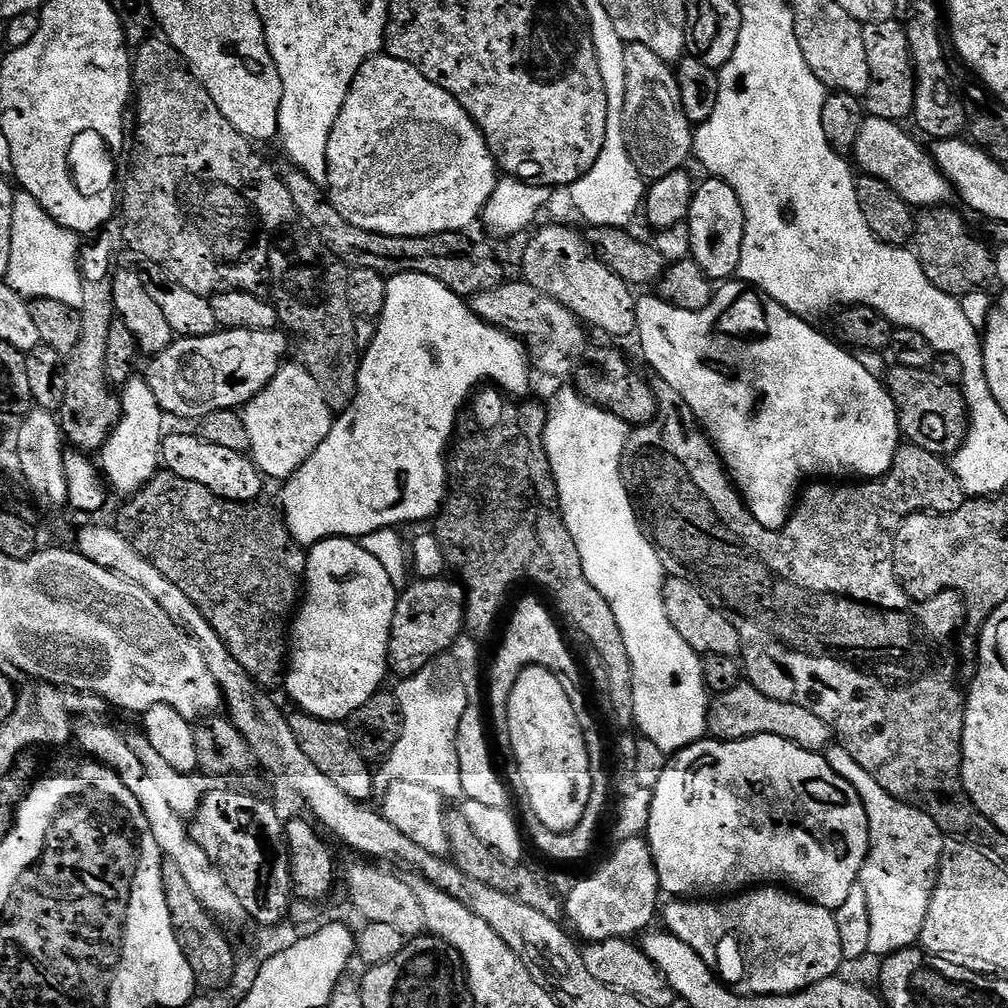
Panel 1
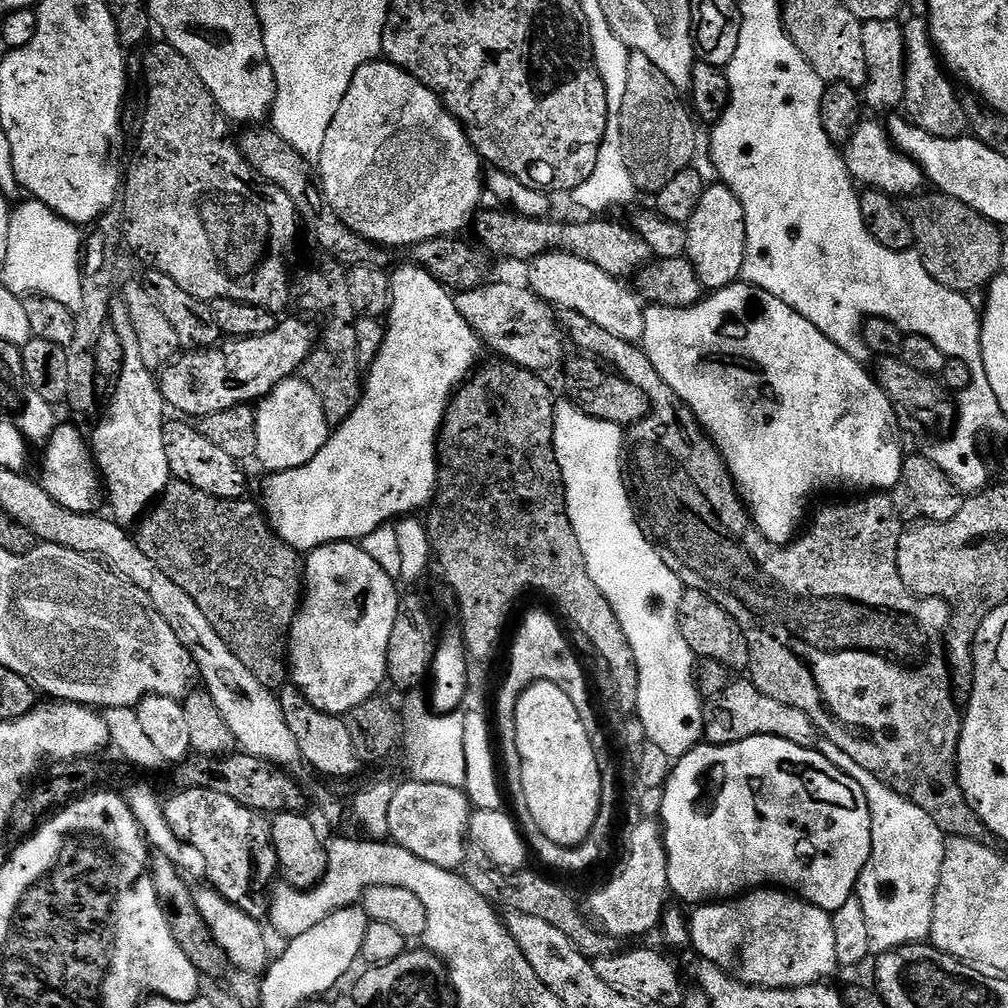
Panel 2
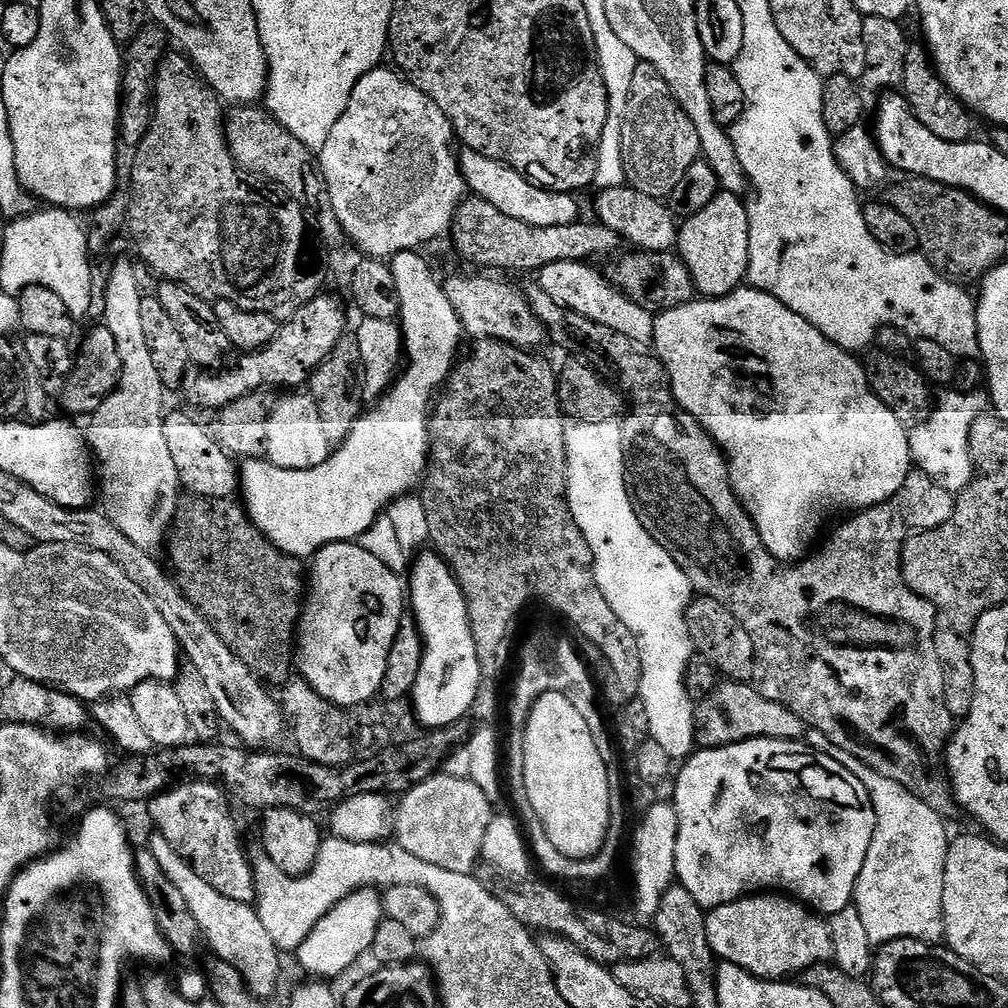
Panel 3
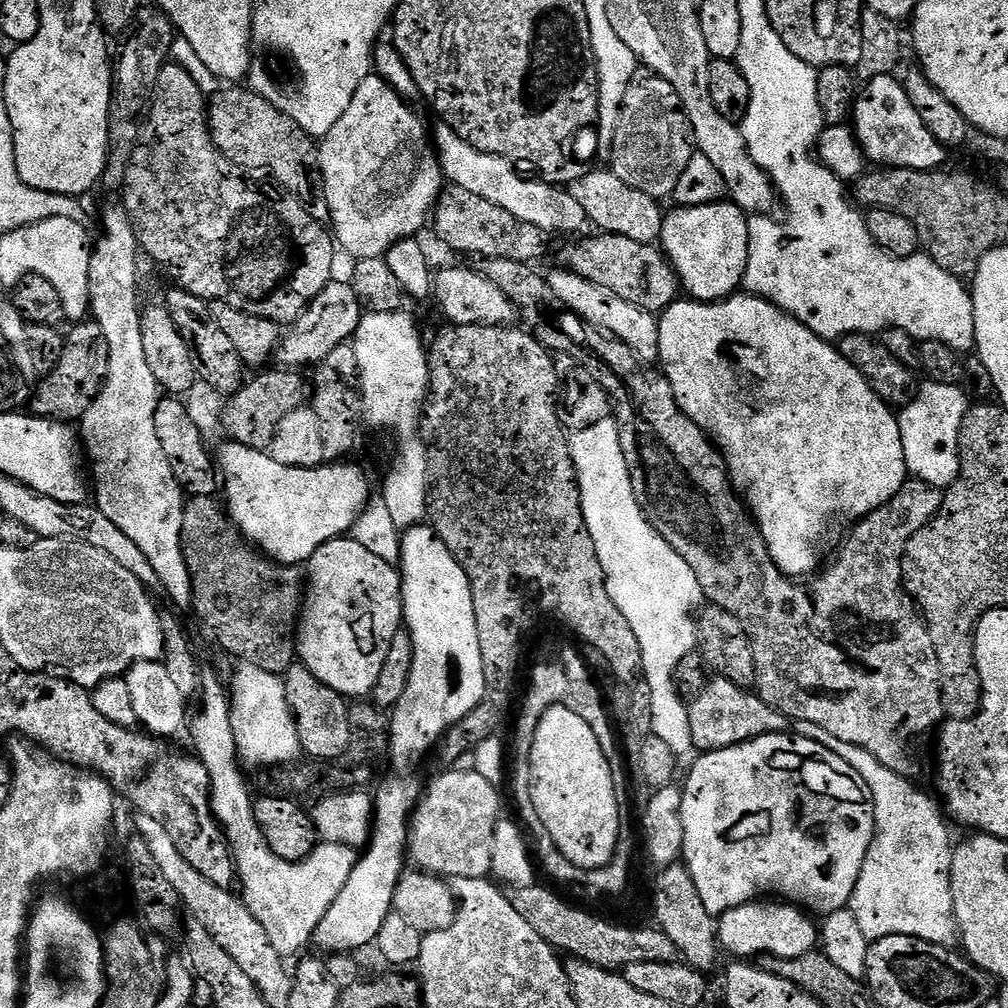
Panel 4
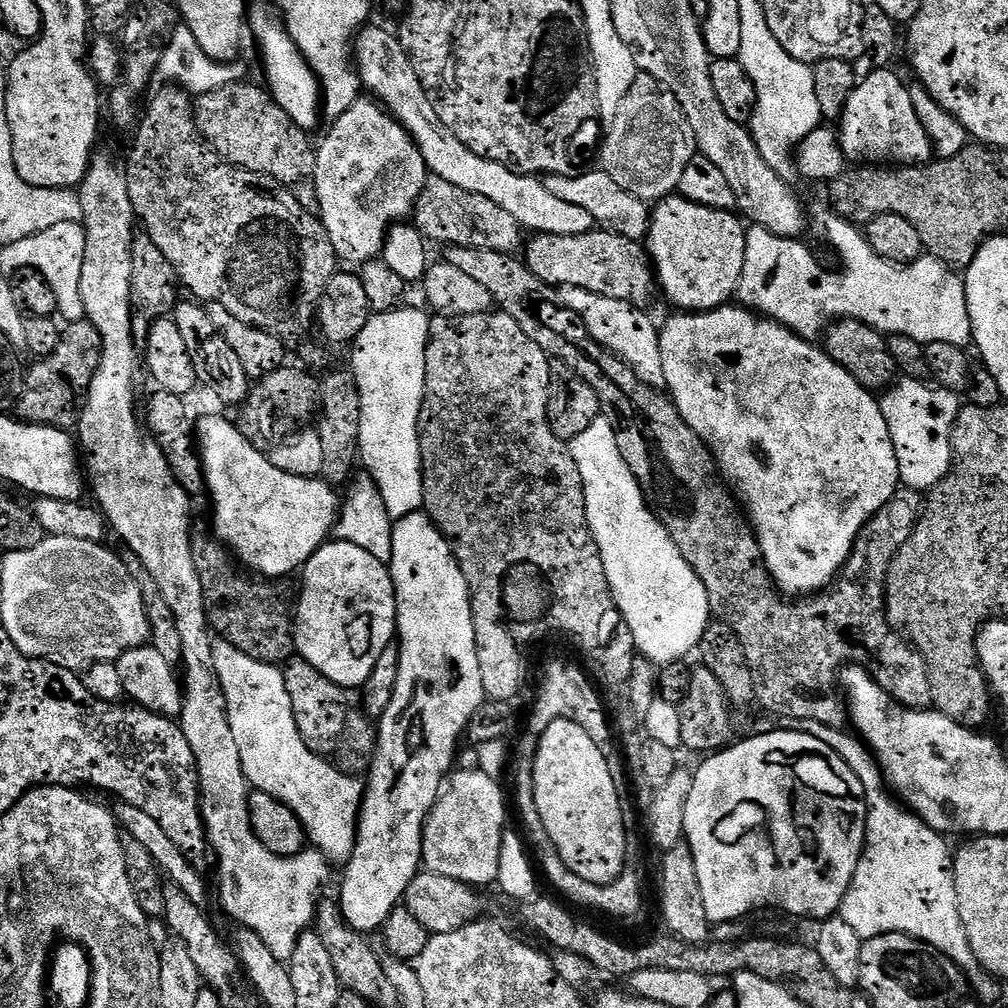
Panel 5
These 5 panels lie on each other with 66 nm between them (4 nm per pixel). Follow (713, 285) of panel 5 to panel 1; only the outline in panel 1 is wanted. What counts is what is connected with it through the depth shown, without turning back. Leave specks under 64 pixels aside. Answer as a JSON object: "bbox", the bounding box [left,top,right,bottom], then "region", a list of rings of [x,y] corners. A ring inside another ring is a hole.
{"bbox":[686,178,744,282],"region":[[[718,178],[705,179],[705,184],[695,189],[692,194],[692,205],[686,221],[690,230],[691,259],[702,266],[709,280],[728,282],[740,271],[742,242],[744,241],[744,211],[738,194],[726,182]]]}

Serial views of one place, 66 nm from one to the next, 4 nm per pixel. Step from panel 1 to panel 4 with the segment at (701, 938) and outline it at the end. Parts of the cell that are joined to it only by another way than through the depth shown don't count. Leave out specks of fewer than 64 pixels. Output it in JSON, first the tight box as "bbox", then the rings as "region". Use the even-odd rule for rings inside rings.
{"bbox":[718,902,818,960],"region":[[[753,902],[750,904],[743,904],[742,906],[738,906],[734,910],[730,910],[729,912],[725,912],[723,916],[719,917],[718,920],[718,944],[721,949],[724,948],[726,951],[732,955],[732,958],[752,958],[748,956],[757,956],[757,958],[763,958],[765,956],[774,956],[778,960],[789,960],[790,958],[798,958],[802,954],[806,954],[807,952],[813,951],[817,947],[818,944],[818,928],[814,923],[812,925],[813,917],[809,915],[807,911],[801,910],[795,904],[789,904],[787,902]]]}

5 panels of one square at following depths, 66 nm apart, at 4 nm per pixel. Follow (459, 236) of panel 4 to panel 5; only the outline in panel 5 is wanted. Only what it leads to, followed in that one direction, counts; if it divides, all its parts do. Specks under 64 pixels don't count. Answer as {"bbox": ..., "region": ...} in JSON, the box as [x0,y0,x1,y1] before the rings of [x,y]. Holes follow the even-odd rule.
{"bbox":[414,179,522,254],"region":[[[429,179],[416,203],[414,223],[416,229],[424,235],[425,241],[433,245],[436,243],[454,248],[466,246],[474,250],[494,250],[509,254],[519,253],[519,248],[520,251],[522,248],[522,229],[510,210],[502,210],[498,202],[490,202],[490,198],[482,198],[482,194],[470,194],[470,190],[454,186],[454,182]]]}

